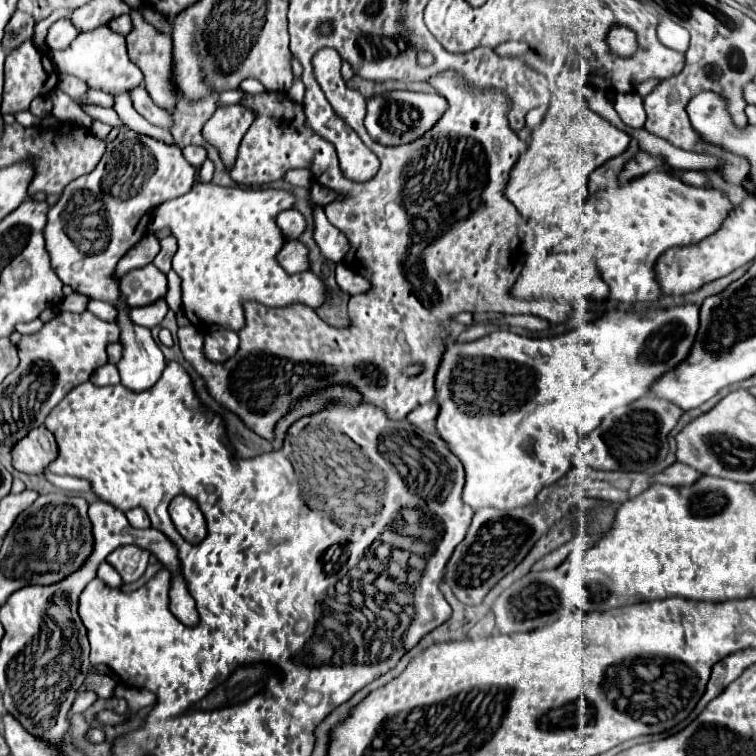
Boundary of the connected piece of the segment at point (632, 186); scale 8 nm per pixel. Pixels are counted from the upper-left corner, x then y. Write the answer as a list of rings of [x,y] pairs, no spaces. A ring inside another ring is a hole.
[[[650,171],[626,185],[610,191],[600,191],[582,207],[576,223],[562,227],[562,251],[580,249],[580,245],[594,245],[598,249],[598,269],[610,287],[610,299],[636,303],[656,301],[662,291],[656,283],[654,263],[660,253],[676,245],[700,243],[704,237],[720,229],[724,217],[736,205],[720,189],[692,187],[668,171]]]

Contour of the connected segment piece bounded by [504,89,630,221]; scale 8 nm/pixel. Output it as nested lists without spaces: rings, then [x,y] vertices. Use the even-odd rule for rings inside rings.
[[[556,89],[552,93],[552,101],[542,125],[532,131],[528,149],[512,167],[504,197],[508,197],[512,205],[516,205],[518,213],[526,221],[542,221],[544,197],[556,197],[554,201],[558,201],[558,197],[562,197],[562,201],[568,199],[572,193],[588,185],[592,169],[620,155],[628,147],[628,143],[630,135],[594,113],[584,97],[572,91]]]

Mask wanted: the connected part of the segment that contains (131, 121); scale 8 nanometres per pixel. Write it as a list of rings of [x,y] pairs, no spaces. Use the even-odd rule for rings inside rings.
[[[128,93],[116,95],[112,109],[118,113],[118,117],[120,117],[132,131],[144,133],[144,135],[148,135],[148,137],[152,135],[152,137],[158,137],[160,141],[164,141],[164,143],[168,143],[168,145],[174,145],[174,139],[172,139],[172,135],[170,135],[170,131],[166,131],[166,129],[162,129],[162,127],[158,127],[158,125],[148,123],[148,121],[132,107]]]

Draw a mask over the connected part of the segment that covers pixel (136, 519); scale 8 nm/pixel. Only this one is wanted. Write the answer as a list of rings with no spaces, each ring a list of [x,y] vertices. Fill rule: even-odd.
[[[138,507],[130,509],[130,511],[126,511],[126,517],[132,527],[150,527],[150,519],[144,513],[144,509],[138,509]]]

